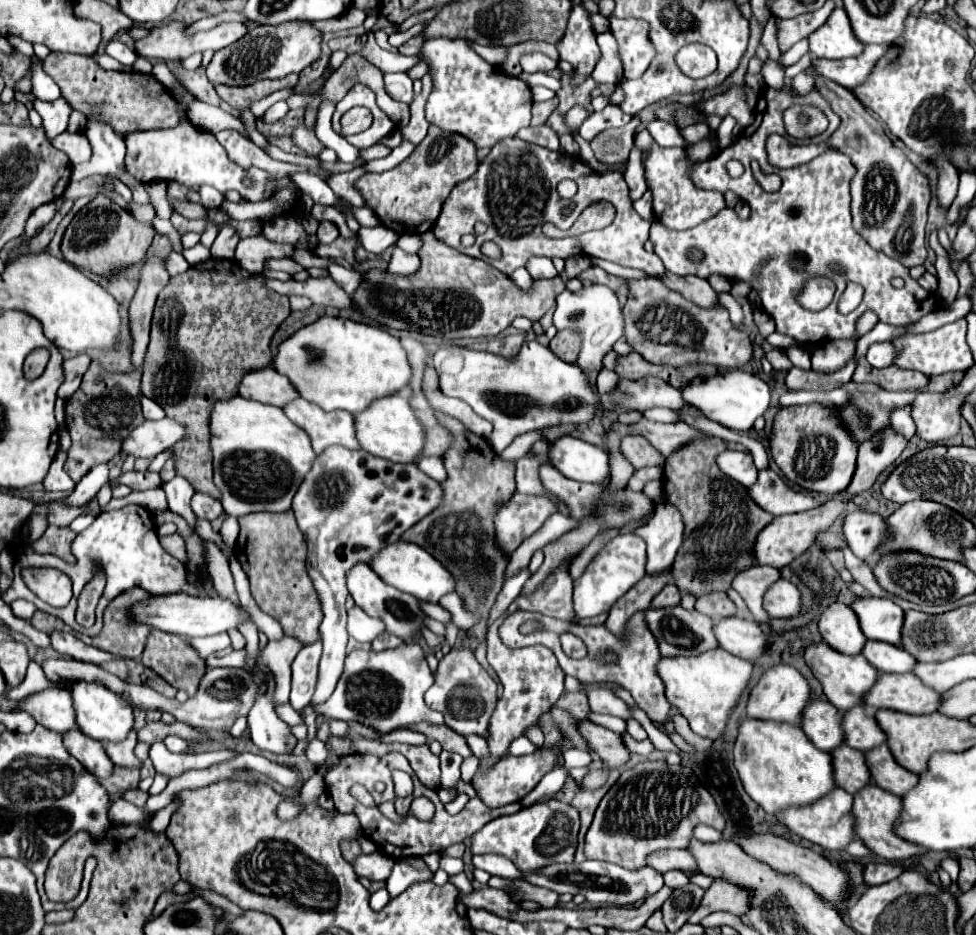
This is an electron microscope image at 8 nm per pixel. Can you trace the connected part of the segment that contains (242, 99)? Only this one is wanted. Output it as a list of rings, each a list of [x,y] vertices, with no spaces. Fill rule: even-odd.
[[[291,73],[283,79],[263,79],[263,81],[255,81],[253,85],[247,85],[247,87],[231,87],[229,93],[219,93],[219,97],[237,111],[249,111],[249,105],[253,101],[259,101],[259,99],[271,95],[273,91],[279,91],[285,87],[295,87],[295,85],[297,85],[297,75]]]

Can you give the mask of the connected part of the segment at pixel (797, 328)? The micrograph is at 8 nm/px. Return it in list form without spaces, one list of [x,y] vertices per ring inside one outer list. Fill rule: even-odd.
[[[785,77],[783,89],[765,87],[763,95],[757,101],[755,107],[755,121],[751,127],[747,127],[735,143],[731,143],[727,149],[719,151],[713,159],[703,163],[693,163],[689,167],[689,177],[693,185],[699,189],[711,189],[719,193],[733,191],[741,201],[745,201],[751,207],[751,217],[740,219],[734,208],[725,208],[717,215],[698,225],[697,227],[675,231],[663,227],[659,221],[651,223],[651,237],[655,255],[663,261],[665,269],[675,275],[697,275],[697,277],[709,277],[709,275],[723,275],[731,281],[745,281],[755,289],[761,297],[763,309],[775,319],[777,331],[783,335],[789,335],[797,339],[803,345],[817,345],[831,339],[855,339],[857,337],[857,319],[865,311],[873,311],[879,321],[895,325],[895,327],[909,327],[917,323],[921,317],[933,313],[939,309],[939,303],[935,295],[931,295],[909,275],[909,269],[891,257],[883,255],[881,251],[871,249],[863,239],[855,233],[851,225],[851,193],[849,183],[855,175],[855,167],[851,159],[839,151],[825,151],[823,155],[815,157],[811,163],[801,165],[797,169],[769,169],[767,153],[765,153],[765,139],[767,133],[779,133],[785,137],[781,113],[791,103],[813,103],[827,113],[829,127],[819,137],[813,137],[813,143],[827,141],[833,131],[837,131],[839,121],[837,113],[829,107],[829,101],[811,89],[807,95],[795,95],[793,93],[793,79]],[[729,159],[737,159],[745,165],[745,173],[739,179],[729,179],[725,171],[725,163]],[[757,159],[765,173],[777,173],[783,179],[783,185],[777,193],[765,193],[761,185],[751,175],[751,161]],[[691,249],[699,249],[703,253],[701,261],[693,261],[689,257]],[[795,253],[803,253],[807,257],[805,271],[791,269],[791,257]],[[829,263],[841,263],[845,267],[845,275],[831,273],[831,279],[837,285],[837,293],[833,295],[833,301],[821,309],[811,311],[801,307],[795,297],[801,293],[801,283],[807,275],[829,275]],[[893,277],[903,277],[909,285],[909,291],[897,291],[891,285]],[[853,281],[863,285],[865,295],[861,305],[849,313],[841,315],[837,309],[839,295],[845,291],[845,285]]]

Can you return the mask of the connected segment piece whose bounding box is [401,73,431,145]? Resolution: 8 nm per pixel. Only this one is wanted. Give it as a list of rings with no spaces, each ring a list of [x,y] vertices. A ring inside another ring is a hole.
[[[427,73],[421,81],[423,81],[423,91],[411,103],[411,121],[407,127],[401,129],[403,137],[415,145],[419,145],[425,139],[427,129],[429,129],[429,121],[425,119],[425,103],[427,103],[427,97],[431,93],[431,75]]]

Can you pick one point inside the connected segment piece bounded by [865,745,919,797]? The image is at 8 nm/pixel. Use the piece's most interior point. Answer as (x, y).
(888, 775)

